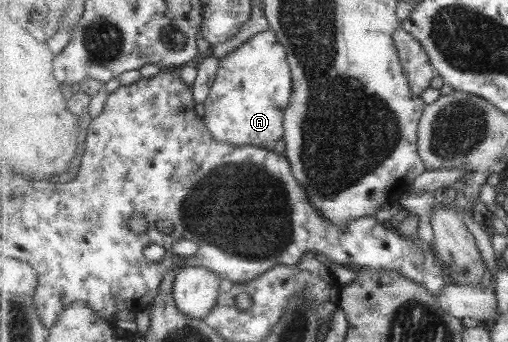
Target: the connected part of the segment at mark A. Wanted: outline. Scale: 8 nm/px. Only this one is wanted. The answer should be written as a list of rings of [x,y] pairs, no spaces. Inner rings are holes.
[[[271,28],[258,33],[250,40],[240,45],[221,60],[218,79],[212,87],[210,98],[205,103],[207,106],[204,117],[212,134],[230,145],[260,146],[271,148],[276,142],[286,136],[285,116],[292,105],[294,94],[294,78],[287,46],[280,42],[279,35]]]

